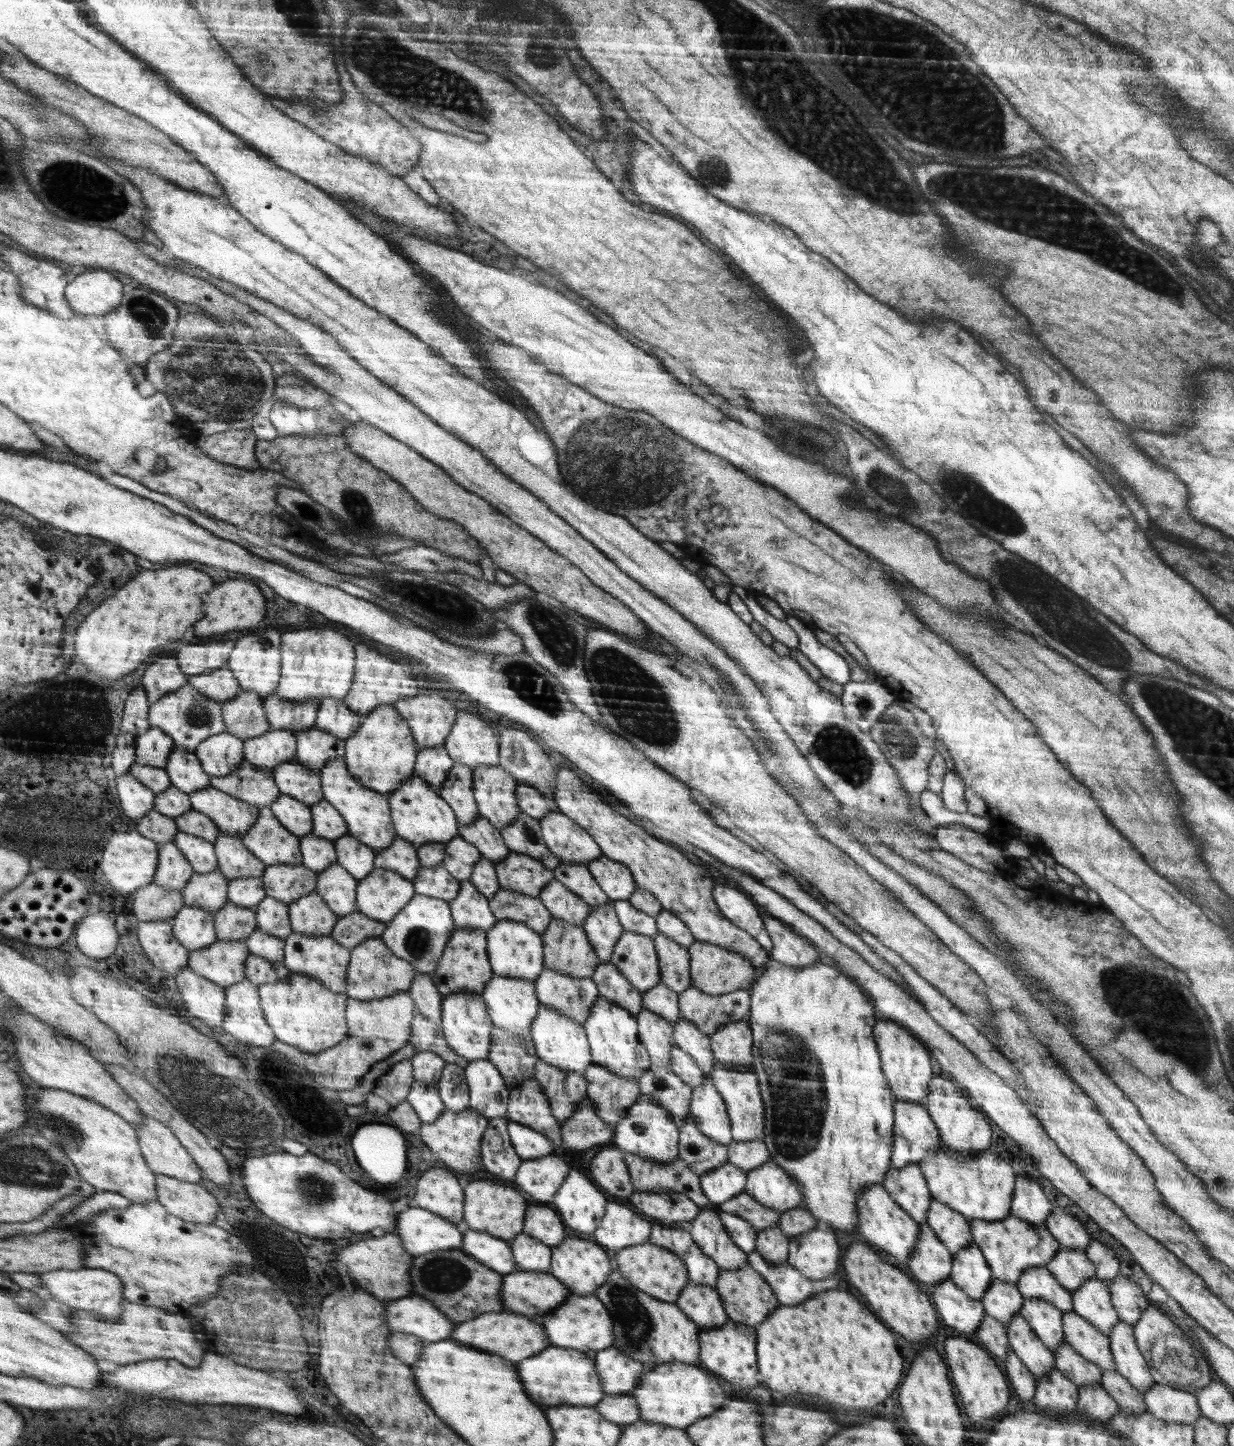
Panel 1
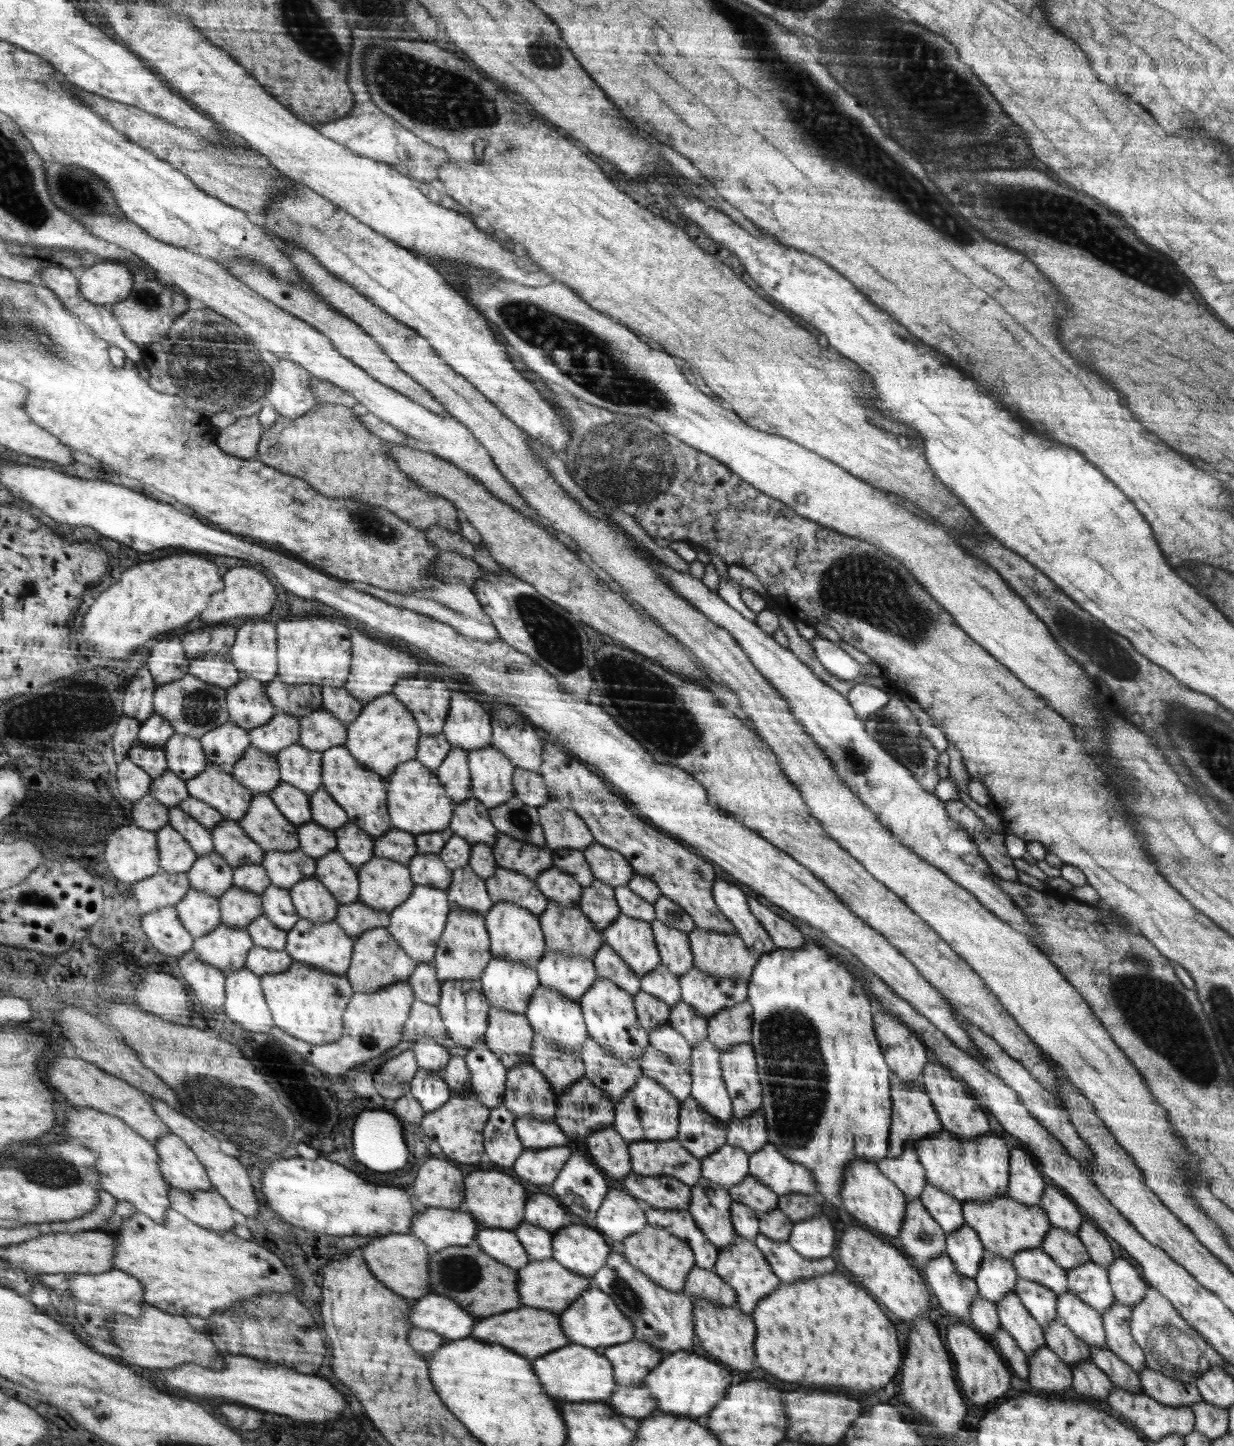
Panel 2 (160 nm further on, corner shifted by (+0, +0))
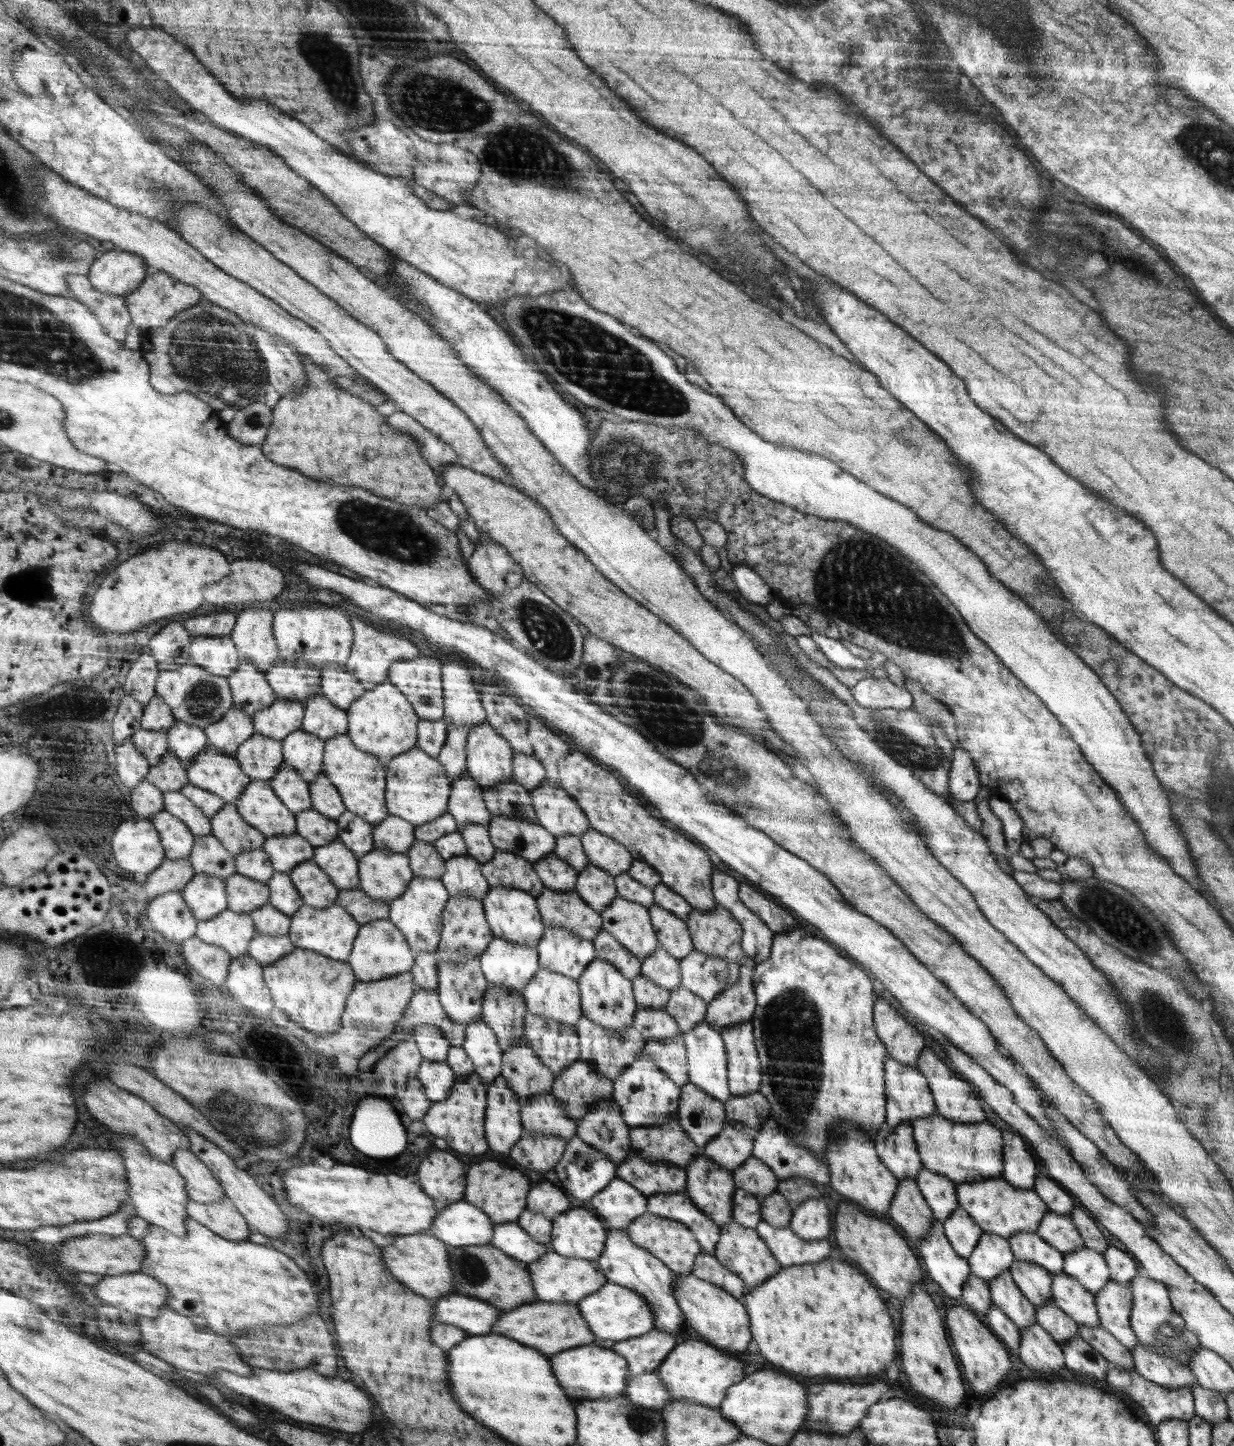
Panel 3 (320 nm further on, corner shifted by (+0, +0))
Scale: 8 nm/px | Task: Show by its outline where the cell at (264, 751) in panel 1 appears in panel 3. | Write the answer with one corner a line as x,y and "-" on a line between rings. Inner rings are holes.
277,699
253,716
255,732
284,740
290,732
302,728
306,707
298,701

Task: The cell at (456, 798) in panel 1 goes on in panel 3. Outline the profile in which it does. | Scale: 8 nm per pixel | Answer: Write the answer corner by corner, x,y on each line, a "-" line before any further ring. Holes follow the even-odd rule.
447,723
447,737
444,746
442,746
442,750
440,750
437,758
443,764
445,770
447,771
448,778
452,780
456,780
467,768
467,752
465,749
465,744
467,743
467,728
465,726
456,726
456,725
448,725

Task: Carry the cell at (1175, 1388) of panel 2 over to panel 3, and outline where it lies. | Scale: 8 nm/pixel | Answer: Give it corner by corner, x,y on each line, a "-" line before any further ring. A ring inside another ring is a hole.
1138,1343
1131,1351
1135,1370
1146,1380
1167,1389
1192,1388
1197,1384
1189,1366
1160,1354
1154,1347

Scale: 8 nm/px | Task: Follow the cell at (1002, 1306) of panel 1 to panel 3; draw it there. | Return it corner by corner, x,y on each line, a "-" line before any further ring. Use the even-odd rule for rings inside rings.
983,1233
967,1261
971,1271
989,1284
993,1278
1009,1271
1015,1259
1010,1241
1000,1235

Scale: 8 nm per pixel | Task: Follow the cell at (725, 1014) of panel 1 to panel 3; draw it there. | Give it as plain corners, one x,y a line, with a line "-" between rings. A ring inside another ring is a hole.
698,951
679,960
680,986
710,1002
737,981
740,965

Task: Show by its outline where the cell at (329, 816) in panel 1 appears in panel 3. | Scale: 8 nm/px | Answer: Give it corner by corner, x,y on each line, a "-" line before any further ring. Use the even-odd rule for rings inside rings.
324,772
309,783
309,791
313,809
326,818
336,820
347,812
339,790

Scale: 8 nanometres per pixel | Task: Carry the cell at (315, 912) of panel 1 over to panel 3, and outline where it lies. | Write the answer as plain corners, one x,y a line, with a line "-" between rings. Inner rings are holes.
306,860
294,865
289,872
296,892
306,906
323,909
338,902
339,888
314,860

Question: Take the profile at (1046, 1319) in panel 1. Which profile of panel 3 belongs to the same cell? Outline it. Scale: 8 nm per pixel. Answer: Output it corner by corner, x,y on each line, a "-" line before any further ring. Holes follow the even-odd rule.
1015,1259
1009,1271
1013,1281
1034,1308
1044,1306
1044,1303
1053,1299
1051,1296
1052,1274
1038,1263

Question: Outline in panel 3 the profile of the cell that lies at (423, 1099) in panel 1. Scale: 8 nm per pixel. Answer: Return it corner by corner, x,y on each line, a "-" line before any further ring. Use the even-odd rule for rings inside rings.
423,1059
420,1064
417,1079
424,1086
424,1092
432,1104
446,1100
456,1081
454,1071
446,1061
438,1062
428,1059

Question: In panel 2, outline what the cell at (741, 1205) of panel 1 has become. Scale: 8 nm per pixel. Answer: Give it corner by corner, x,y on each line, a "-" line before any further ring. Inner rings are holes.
746,1175
742,1182
736,1183
728,1190
731,1198
736,1202
749,1206
757,1217
763,1217
769,1210
778,1208
779,1197
755,1176

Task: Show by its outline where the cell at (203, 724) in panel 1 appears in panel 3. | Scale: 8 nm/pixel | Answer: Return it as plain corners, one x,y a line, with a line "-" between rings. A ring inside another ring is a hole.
192,660
178,670
161,671
157,682
157,694
169,702
177,720
205,729
215,722
220,722
235,705
230,678
214,674

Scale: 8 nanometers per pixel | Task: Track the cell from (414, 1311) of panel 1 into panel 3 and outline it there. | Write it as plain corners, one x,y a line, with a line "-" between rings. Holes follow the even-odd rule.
448,1294
446,1297
434,1301
432,1306
432,1321
434,1325
450,1324
456,1328
462,1328
469,1336
488,1335
492,1327
500,1319
500,1310
490,1306
490,1303
482,1302
478,1298
470,1298
468,1295

